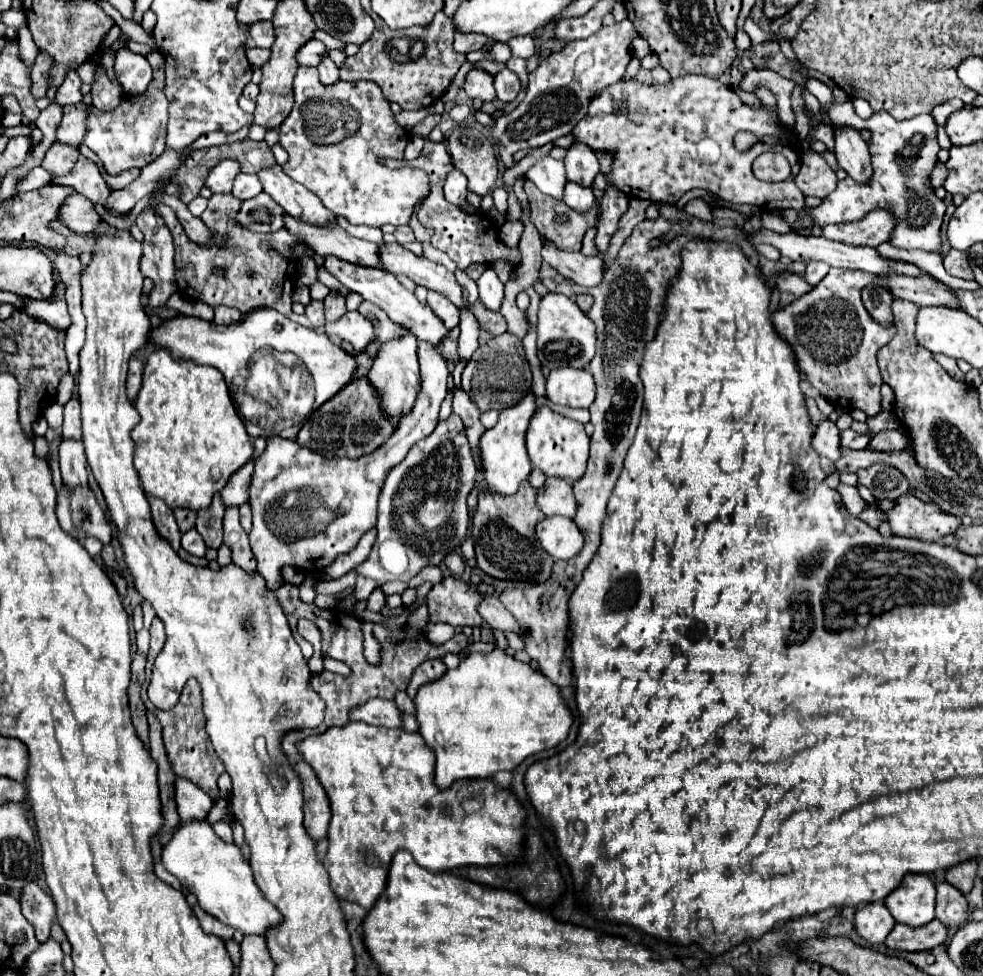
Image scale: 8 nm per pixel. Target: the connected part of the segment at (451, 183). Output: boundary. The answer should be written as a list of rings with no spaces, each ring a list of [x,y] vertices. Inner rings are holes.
[[[453,169],[445,179],[445,199],[453,205],[463,205],[467,193],[467,179],[459,169]]]

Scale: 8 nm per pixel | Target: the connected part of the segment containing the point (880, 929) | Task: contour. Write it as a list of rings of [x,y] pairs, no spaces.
[[[869,903],[863,909],[857,909],[855,929],[869,943],[883,943],[893,927],[895,927],[895,919],[885,905]]]

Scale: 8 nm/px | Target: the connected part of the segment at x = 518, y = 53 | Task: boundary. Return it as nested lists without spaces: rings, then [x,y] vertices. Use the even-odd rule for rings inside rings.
[[[523,35],[523,37],[515,37],[509,41],[509,47],[513,49],[513,57],[531,57],[535,51],[535,43],[533,43],[533,35]]]

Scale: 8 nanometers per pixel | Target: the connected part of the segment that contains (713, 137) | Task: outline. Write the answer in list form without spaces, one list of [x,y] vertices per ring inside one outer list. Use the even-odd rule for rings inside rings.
[[[685,75],[685,77],[671,79],[665,85],[645,85],[635,79],[619,81],[617,85],[605,89],[599,97],[595,97],[591,101],[589,113],[575,125],[573,135],[575,135],[575,141],[585,143],[593,149],[603,149],[609,155],[613,155],[611,173],[609,175],[599,173],[593,182],[593,189],[603,191],[611,181],[627,197],[639,197],[639,199],[663,201],[663,203],[675,203],[683,193],[687,193],[691,189],[707,189],[729,203],[751,203],[761,209],[763,207],[795,209],[799,215],[799,223],[792,226],[793,230],[799,235],[811,235],[813,223],[811,223],[811,215],[807,215],[805,195],[795,185],[795,175],[799,173],[799,167],[801,167],[797,135],[795,133],[781,135],[781,129],[777,125],[777,113],[769,111],[763,103],[759,107],[745,105],[737,97],[737,93],[729,85],[721,83],[719,79],[711,79],[711,77],[703,77],[703,75]],[[737,131],[753,131],[757,137],[773,137],[775,143],[769,145],[769,143],[759,141],[749,151],[737,151],[733,147],[733,137]],[[761,149],[783,153],[791,163],[791,171],[793,171],[791,177],[781,183],[759,181],[751,173],[751,163],[757,155],[761,155]]]

